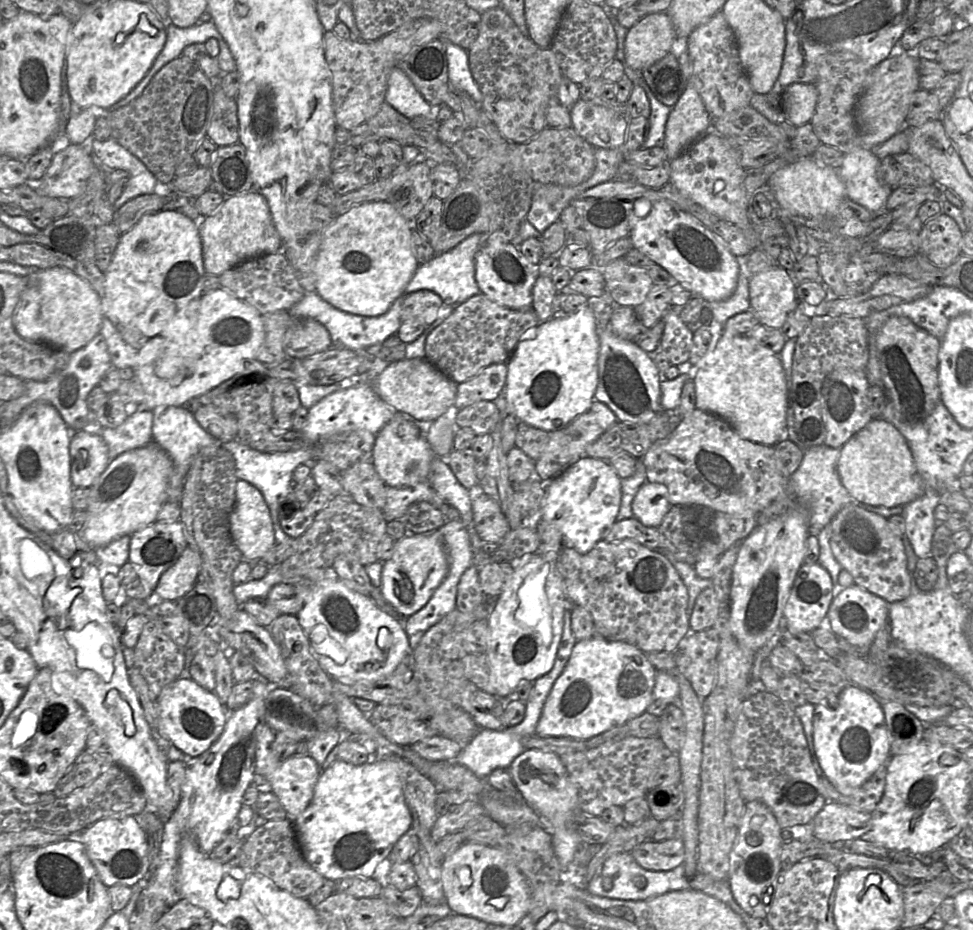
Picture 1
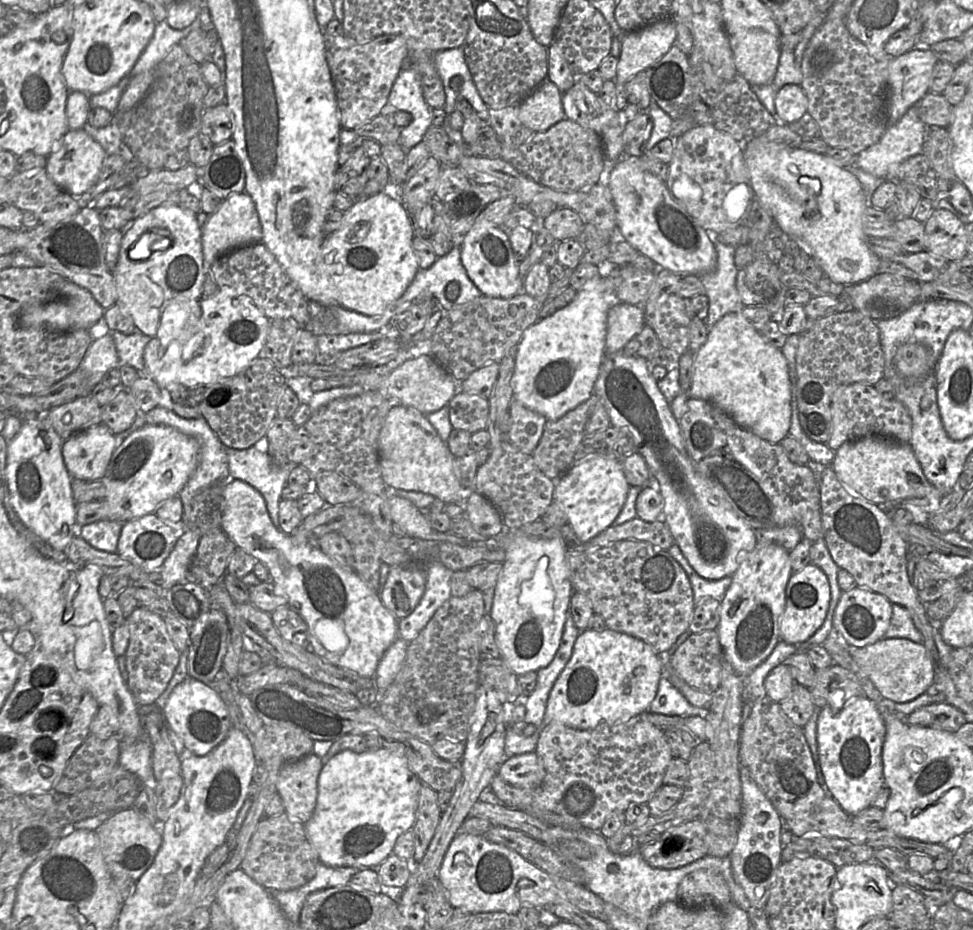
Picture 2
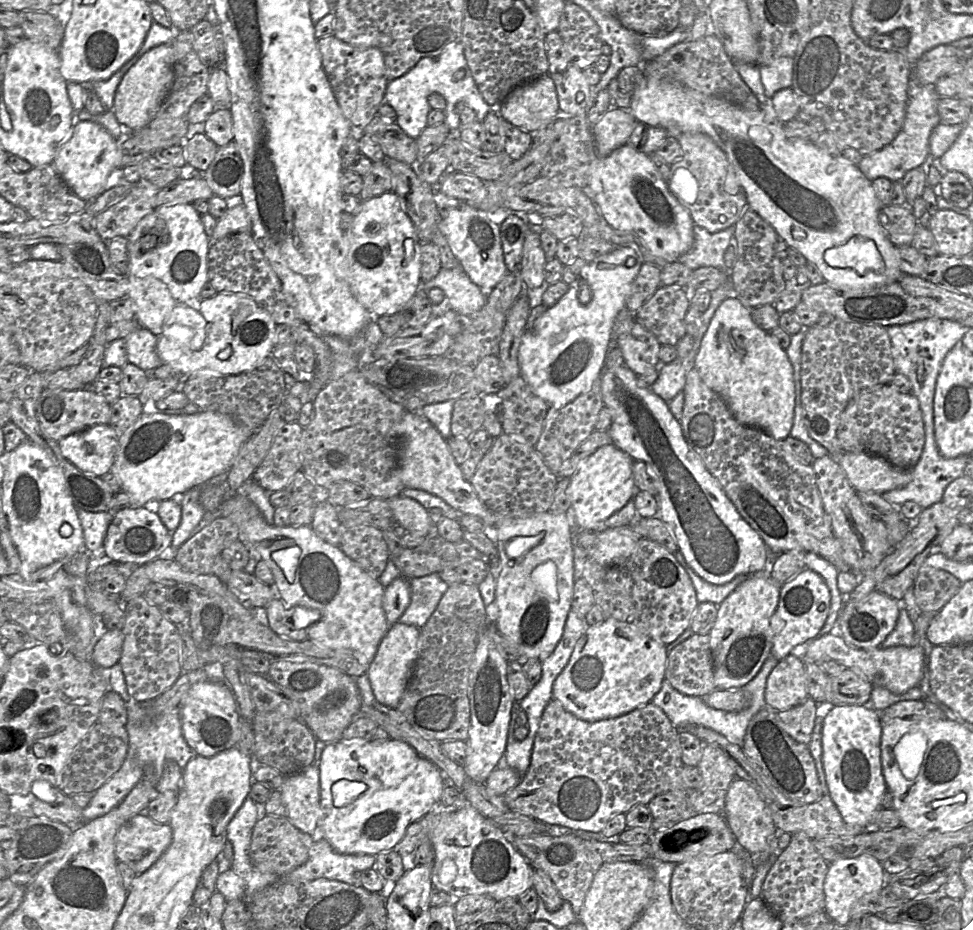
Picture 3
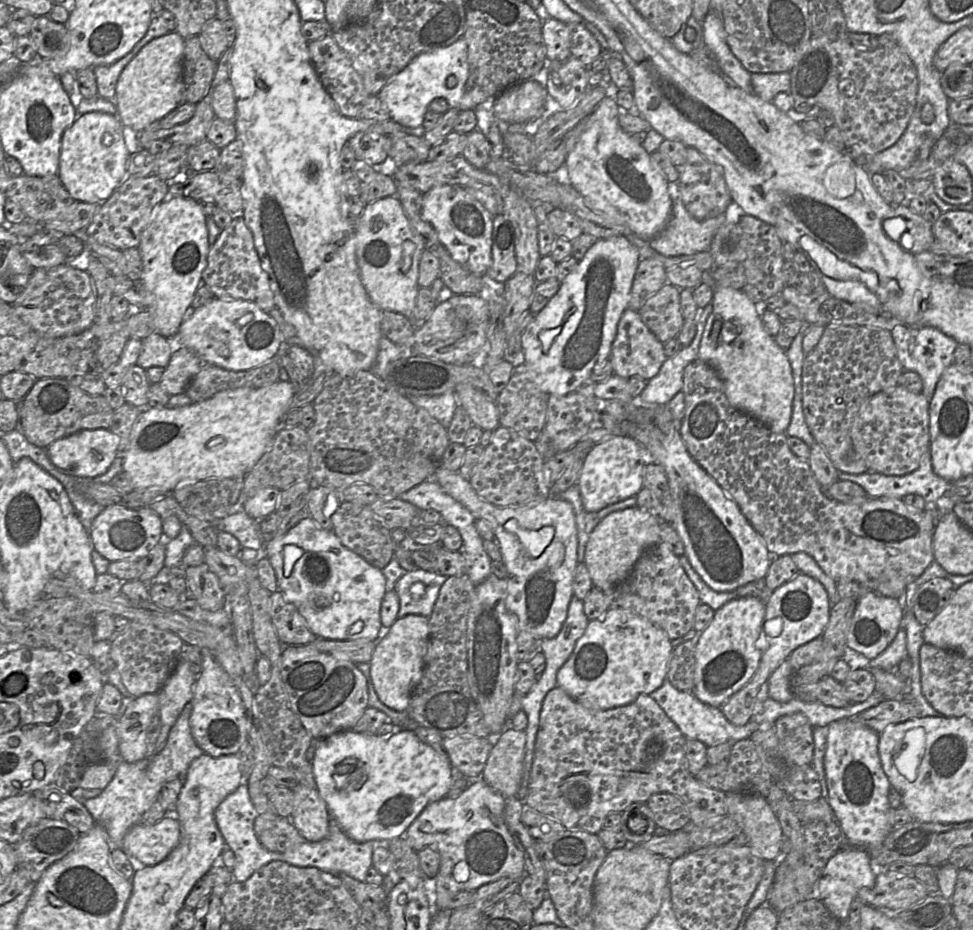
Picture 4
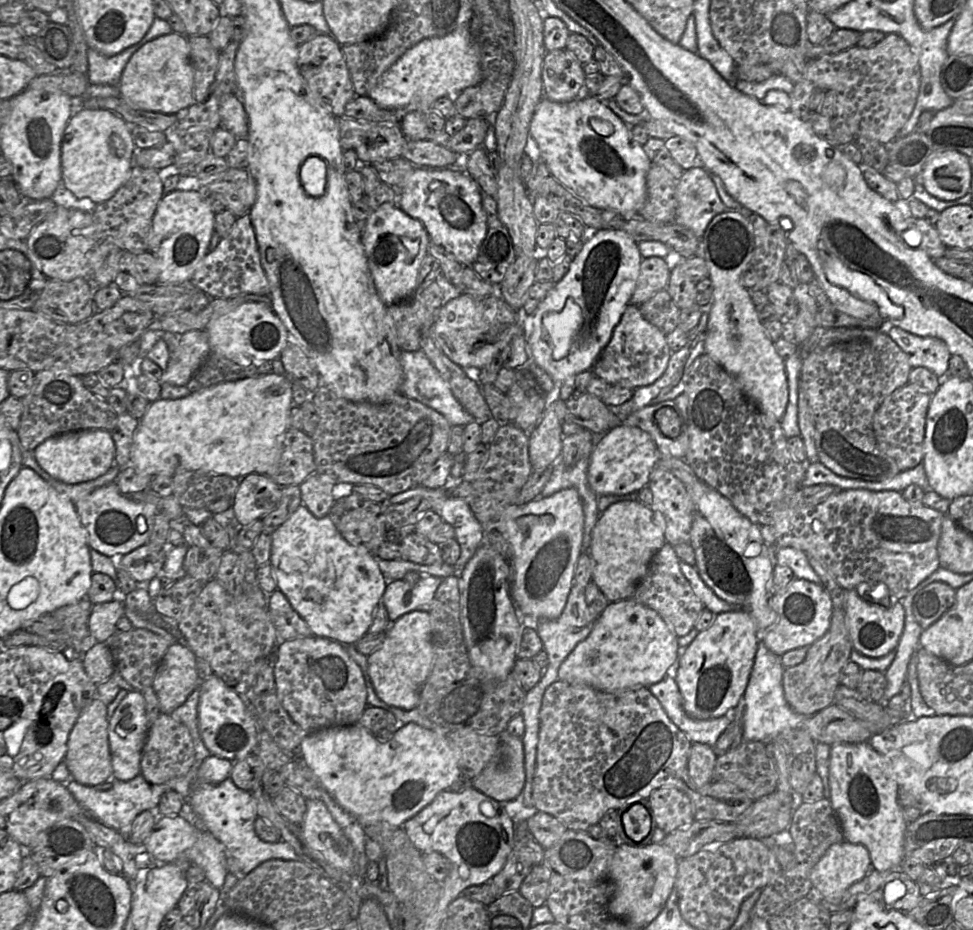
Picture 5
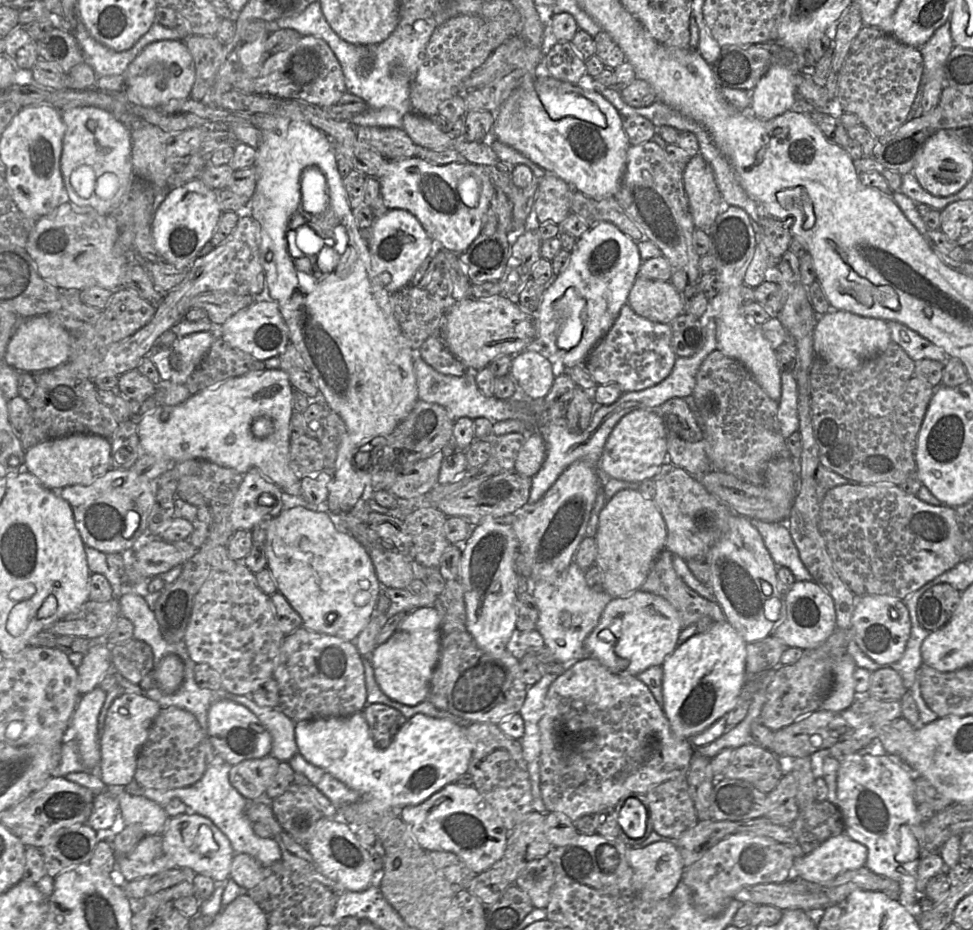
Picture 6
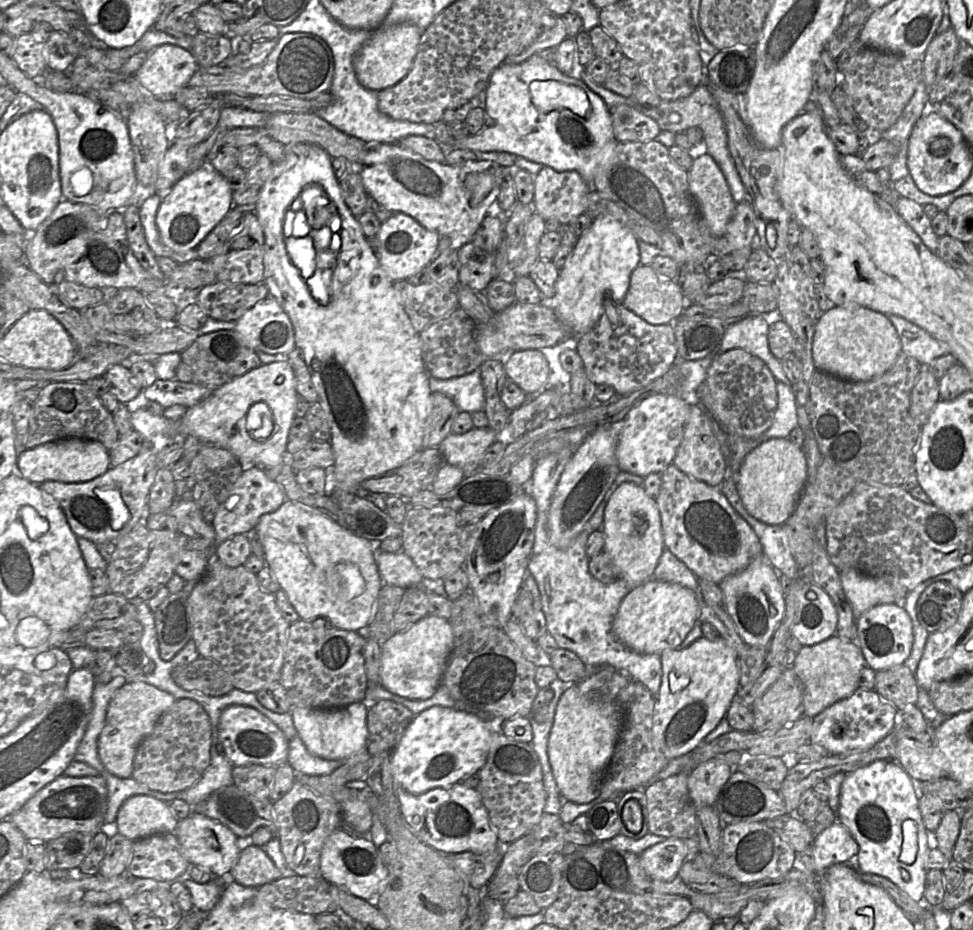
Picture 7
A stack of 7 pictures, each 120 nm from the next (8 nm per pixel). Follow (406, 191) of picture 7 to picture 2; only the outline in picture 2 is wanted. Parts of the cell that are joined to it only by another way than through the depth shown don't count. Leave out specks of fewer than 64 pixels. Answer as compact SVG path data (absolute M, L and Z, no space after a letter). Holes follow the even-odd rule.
M473 226L463 237L460 249L461 263L482 295L510 298L523 291L519 262L514 256L507 232L500 226Z

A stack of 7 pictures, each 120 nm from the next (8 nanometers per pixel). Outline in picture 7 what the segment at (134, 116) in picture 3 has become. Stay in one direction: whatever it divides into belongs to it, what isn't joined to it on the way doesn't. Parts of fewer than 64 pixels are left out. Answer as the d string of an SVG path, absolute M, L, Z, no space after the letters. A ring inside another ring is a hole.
M163 44L154 48L142 66L134 74L135 79L156 98L160 100L173 99L179 89L187 86L199 65L191 52L182 47Z

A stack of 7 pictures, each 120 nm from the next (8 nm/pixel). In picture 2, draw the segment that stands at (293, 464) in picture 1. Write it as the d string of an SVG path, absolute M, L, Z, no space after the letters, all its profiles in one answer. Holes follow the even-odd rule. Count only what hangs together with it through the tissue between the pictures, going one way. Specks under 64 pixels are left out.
M253 446L243 450L226 447L225 450L231 479L244 481L262 494L273 525L281 530L278 517L281 492L296 464L289 461L286 465L276 465L267 452Z

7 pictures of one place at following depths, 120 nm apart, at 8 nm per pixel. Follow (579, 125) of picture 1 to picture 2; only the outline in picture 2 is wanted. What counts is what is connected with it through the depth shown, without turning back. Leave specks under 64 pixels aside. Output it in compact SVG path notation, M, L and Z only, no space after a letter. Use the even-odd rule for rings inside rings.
M578 79L562 94L562 105L565 118L595 131L600 138L605 127L626 123L621 110L605 106L597 93Z

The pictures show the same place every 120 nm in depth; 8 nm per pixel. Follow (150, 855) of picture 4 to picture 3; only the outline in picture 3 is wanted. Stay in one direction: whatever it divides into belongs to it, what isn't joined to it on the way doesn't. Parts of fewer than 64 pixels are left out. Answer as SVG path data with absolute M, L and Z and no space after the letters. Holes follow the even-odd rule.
M146 814L133 815L115 835L115 856L137 875L149 869L172 842L171 826L154 822Z

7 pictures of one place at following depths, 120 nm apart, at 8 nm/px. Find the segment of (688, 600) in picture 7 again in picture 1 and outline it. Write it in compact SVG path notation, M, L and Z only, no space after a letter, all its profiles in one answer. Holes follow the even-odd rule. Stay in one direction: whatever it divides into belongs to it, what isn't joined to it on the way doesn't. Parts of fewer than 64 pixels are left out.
M594 636L587 640L577 641L572 649L572 653L563 672L555 681L545 701L541 717L537 723L536 734L543 737L569 737L577 740L587 740L606 731L609 731L614 727L620 726L646 711L647 706L652 698L655 678L656 668L648 661L646 654L627 642L599 639Z

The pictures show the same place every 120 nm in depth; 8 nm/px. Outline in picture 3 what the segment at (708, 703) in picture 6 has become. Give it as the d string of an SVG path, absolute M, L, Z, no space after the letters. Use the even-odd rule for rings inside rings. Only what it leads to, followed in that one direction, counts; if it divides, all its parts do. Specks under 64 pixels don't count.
M768 564L765 570L751 574L718 606L717 618L709 632L716 689L742 688L771 655L770 619L777 608L781 586L771 578Z

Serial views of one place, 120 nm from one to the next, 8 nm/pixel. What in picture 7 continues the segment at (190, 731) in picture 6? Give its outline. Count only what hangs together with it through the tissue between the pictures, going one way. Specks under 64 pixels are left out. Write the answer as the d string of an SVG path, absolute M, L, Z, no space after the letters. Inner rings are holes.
M179 699L162 714L152 733L137 748L132 778L150 790L172 793L187 789L197 783L210 764L211 722L204 708L192 699Z

